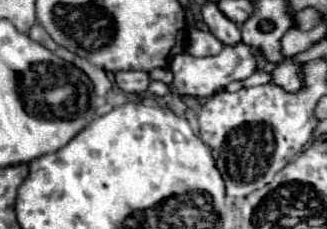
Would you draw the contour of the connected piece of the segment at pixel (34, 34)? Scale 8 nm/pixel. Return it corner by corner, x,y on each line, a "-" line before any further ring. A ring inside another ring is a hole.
35,24
33,28
31,28
31,32
29,32
29,36
35,40
35,42
39,42
41,46
45,46
45,48
49,48
51,52
55,52
59,46
53,42
53,38
47,34
47,30
43,30
43,26
39,26
39,24

